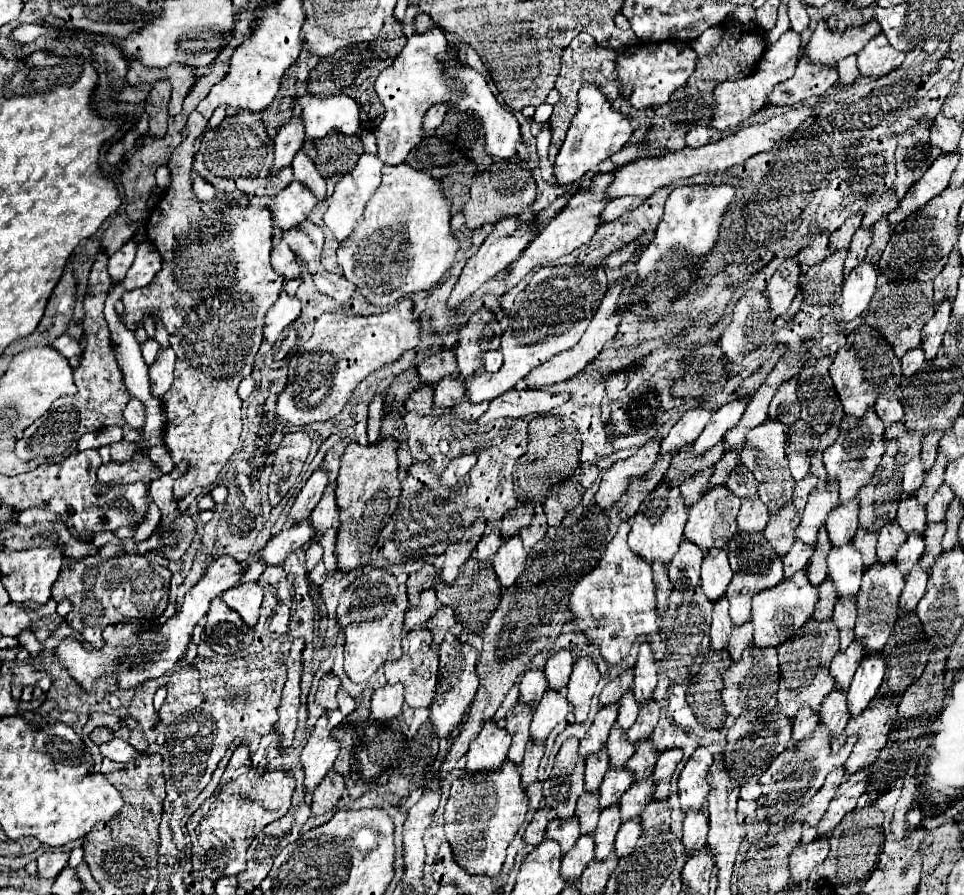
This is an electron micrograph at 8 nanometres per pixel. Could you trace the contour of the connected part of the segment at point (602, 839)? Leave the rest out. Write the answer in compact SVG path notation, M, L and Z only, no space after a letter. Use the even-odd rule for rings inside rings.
M619 802L617 806L611 806L607 810L601 812L599 824L593 832L595 836L595 858L607 858L607 854L613 850L613 842L615 842L615 834L621 826L621 818L619 818Z

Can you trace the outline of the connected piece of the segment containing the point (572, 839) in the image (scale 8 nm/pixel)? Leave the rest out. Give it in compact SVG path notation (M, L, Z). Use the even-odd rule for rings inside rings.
M575 816L569 818L567 822L559 822L557 818L551 820L547 826L547 832L545 832L545 838L557 840L561 844L563 852L569 852L579 836L581 836L579 834L579 822L575 822Z

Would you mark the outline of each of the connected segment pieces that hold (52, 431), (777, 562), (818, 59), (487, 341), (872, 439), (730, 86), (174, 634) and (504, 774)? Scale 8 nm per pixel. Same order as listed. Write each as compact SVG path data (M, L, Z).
M99 252L91 268L89 294L85 296L85 320L83 320L85 350L81 356L81 366L75 370L75 384L79 390L75 396L55 400L51 410L43 418L35 420L23 432L23 438L15 446L15 454L25 462L31 462L35 466L61 462L77 450L77 442L83 434L95 432L107 426L125 426L123 410L131 400L131 394L127 392L123 372L115 360L115 350L103 316L103 306L105 306L109 288L111 288L111 278L107 274L107 254Z
M737 530L735 538L731 538L731 542L727 544L727 554L729 554L731 570L735 574L733 574L733 580L731 580L725 596L731 602L729 614L731 614L733 624L741 626L743 622L749 622L749 618L751 618L753 594L769 590L771 586L775 586L783 580L783 562L781 562L781 556L775 554L775 550L771 550L771 544L763 538L763 532L743 534L743 530Z
M821 20L807 44L807 56L815 64L835 66L839 60L863 50L867 42L877 34L881 34L877 20L871 20L867 24L851 24L843 32L831 30L827 22Z
M477 310L469 322L459 330L457 364L463 378L469 378L483 366L483 356L489 350L497 350L501 342L501 324L491 310Z
M875 408L867 410L867 414L863 414L863 418L843 416L841 428L839 428L839 438L835 440L835 444L825 448L825 452L823 452L823 462L825 462L827 474L831 480L837 480L837 484L839 484L841 502L849 502L851 498L855 498L859 488L865 482L869 482L871 474L879 466L879 460L885 452L883 432L885 432L885 426L881 422L881 418L877 418Z
M787 30L781 34L781 38L767 48L761 60L761 68L753 76L733 80L733 82L723 82L719 88L715 88L715 118L713 118L713 128L715 130L729 130L739 126L743 120L765 108L767 94L775 88L775 84L791 78L795 74L795 66L799 60L799 50L801 50L801 36L793 30Z
M221 556L219 560L215 560L209 566L209 572L191 588L191 592L185 596L181 610L173 618L165 620L163 624L155 622L155 620L153 622L141 620L141 622L123 624L123 628L107 626L103 632L105 646L101 650L93 650L93 652L87 652L79 642L67 638L67 640L61 640L57 656L83 690L91 690L95 686L95 682L109 668L115 668L115 666L117 666L117 684L121 688L131 688L131 686L137 686L149 678L159 678L167 670L171 670L179 658L185 656L187 646L191 642L193 628L207 614L211 600L221 596L223 590L229 590L231 586L239 586L243 574L245 574L243 564L239 564L231 556Z
M507 760L491 774L465 774L455 778L445 806L445 834L453 848L455 862L471 874L499 876L505 862L505 850L523 824L527 808L529 798L525 788L521 788L519 768L511 766Z

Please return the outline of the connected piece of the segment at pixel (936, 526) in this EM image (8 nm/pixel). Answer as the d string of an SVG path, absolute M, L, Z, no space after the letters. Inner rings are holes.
M933 522L933 524L927 524L923 536L925 536L925 552L923 552L923 558L919 560L921 566L927 566L927 570L933 566L935 558L943 552L941 548L941 538L945 534L945 526L943 522Z

